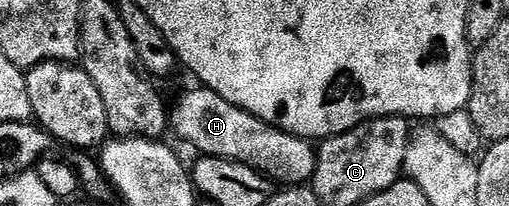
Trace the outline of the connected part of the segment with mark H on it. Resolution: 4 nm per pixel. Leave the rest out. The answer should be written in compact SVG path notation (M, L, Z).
M196 87L185 93L171 109L171 129L189 145L194 145L198 154L206 157L222 157L238 161L247 167L264 173L270 181L285 187L301 187L312 182L317 149L304 137L284 133L274 125L268 125L251 115L246 109L227 103L215 91Z

